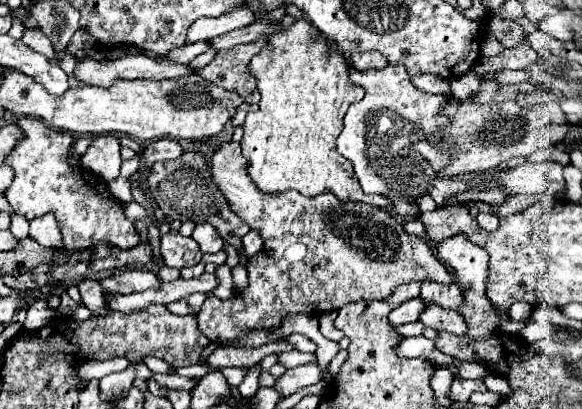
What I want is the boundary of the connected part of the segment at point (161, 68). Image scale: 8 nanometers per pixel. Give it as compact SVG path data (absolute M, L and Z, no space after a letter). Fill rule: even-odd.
M123 56L117 60L103 58L101 62L93 58L83 58L77 68L75 76L91 86L113 86L117 80L165 80L165 78L185 78L195 74L197 70L189 64L177 64L171 60L157 62L149 56Z

